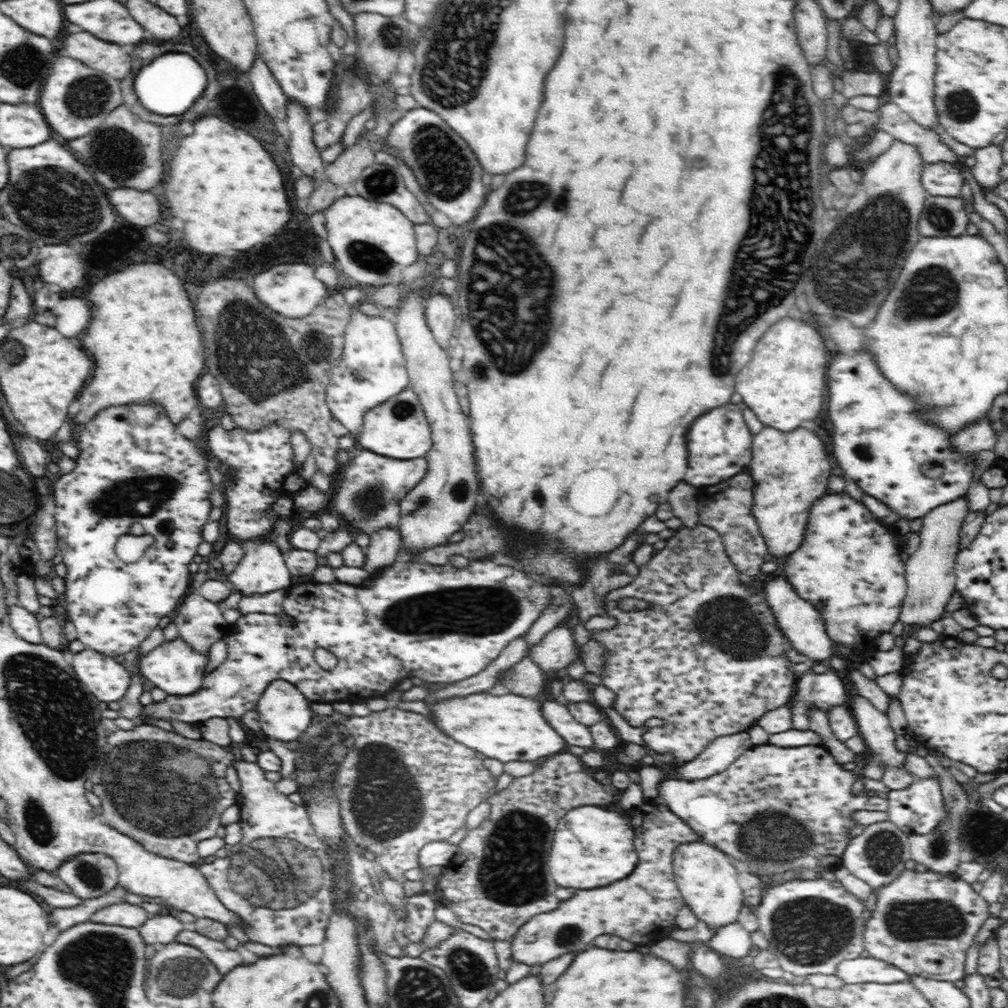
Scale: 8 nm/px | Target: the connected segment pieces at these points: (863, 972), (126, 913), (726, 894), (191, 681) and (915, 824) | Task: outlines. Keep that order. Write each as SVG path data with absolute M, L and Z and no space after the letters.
M854 958L846 960L838 967L837 978L847 984L861 983L902 983L911 982L909 974L902 972L900 968L894 967L880 960L869 958Z
M126 901L120 904L106 905L106 908L98 909L90 921L98 921L106 925L124 925L126 928L140 929L150 915L140 904L134 905Z
M700 838L698 841L684 841L678 845L671 858L679 892L698 920L716 931L738 920L742 906L747 904L743 893L745 886L738 881L738 871L725 852L706 844Z
M179 637L174 641L164 641L139 660L139 670L154 686L174 696L194 695L203 685L204 670L208 666L207 656L197 654Z
M914 779L902 790L889 790L887 812L902 832L926 834L934 830L947 816L939 779Z

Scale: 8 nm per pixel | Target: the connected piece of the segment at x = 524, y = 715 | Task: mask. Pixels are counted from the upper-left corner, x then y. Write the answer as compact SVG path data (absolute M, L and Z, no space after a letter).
M474 693L440 699L428 707L432 711L431 720L437 722L450 738L502 763L534 762L546 756L562 754L566 748L566 741L554 732L556 729L544 722L544 705L540 712L540 702L531 697Z

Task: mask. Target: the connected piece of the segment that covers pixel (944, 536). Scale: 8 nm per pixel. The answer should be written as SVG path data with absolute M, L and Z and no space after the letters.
M958 497L924 516L922 529L918 532L921 539L919 547L911 555L905 556L907 594L899 614L904 627L929 627L932 622L942 619L944 608L955 590L955 560L960 548L961 530L969 512L969 502L966 502L966 498Z

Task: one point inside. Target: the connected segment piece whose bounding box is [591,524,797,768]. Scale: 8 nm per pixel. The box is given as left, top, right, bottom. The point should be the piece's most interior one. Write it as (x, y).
(707, 657)

